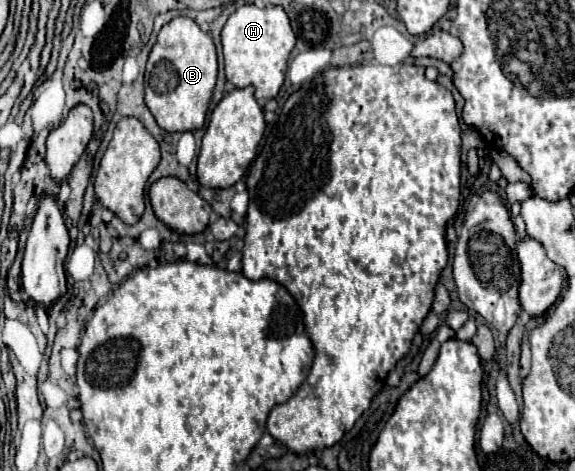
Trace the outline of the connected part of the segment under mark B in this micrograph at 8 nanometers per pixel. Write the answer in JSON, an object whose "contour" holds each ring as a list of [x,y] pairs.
{"contour":[[[175,17],[161,27],[147,59],[145,103],[157,125],[169,133],[195,131],[205,125],[209,101],[217,79],[217,53],[209,33],[193,19]]]}

